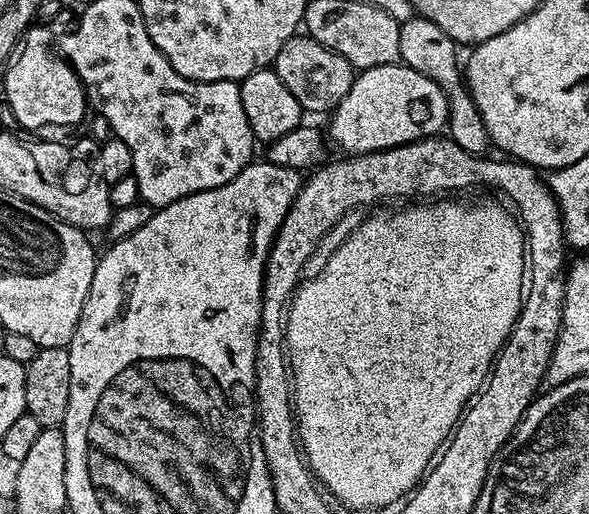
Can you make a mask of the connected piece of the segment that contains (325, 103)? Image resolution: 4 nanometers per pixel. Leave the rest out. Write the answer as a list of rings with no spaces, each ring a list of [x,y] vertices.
[[[296,34],[289,37],[285,46],[277,54],[273,65],[273,71],[285,86],[289,86],[289,94],[297,98],[297,102],[303,107],[304,113],[311,112],[330,113],[349,94],[349,86],[353,86],[357,72],[351,67],[341,54],[321,46],[313,37],[306,34]]]

